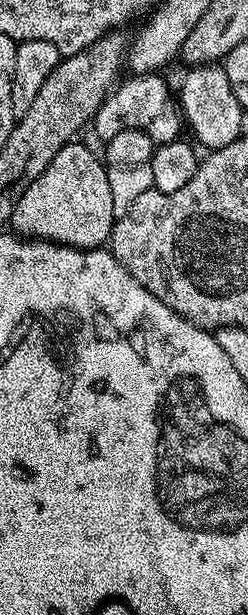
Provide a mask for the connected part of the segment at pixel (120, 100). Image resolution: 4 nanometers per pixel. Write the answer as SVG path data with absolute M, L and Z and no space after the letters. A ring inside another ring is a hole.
M160 73L150 75L132 75L125 78L108 96L104 104L98 109L94 120L96 135L101 141L107 141L118 137L126 129L138 129L144 131L153 144L169 143L181 138L182 112L178 106L177 96L168 88L165 76Z

